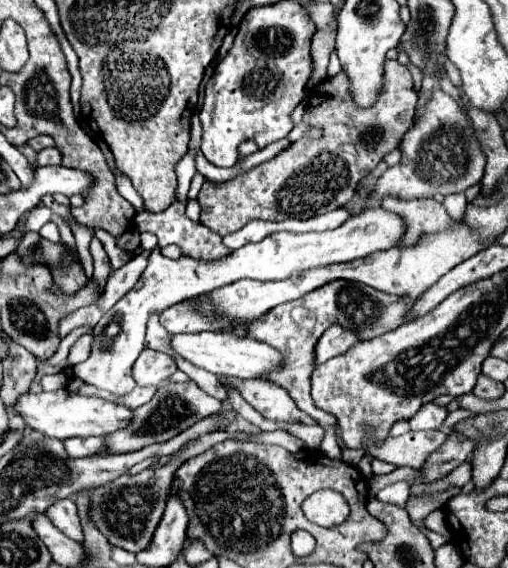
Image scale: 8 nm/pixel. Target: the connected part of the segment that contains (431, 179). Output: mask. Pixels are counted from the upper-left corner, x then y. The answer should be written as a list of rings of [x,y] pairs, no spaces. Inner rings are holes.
[[[431,90],[419,120],[415,120],[409,132],[403,136],[399,150],[403,154],[399,164],[383,172],[371,190],[369,200],[381,200],[387,196],[399,200],[421,200],[433,198],[437,192],[447,196],[449,192],[465,192],[483,180],[485,152],[477,130],[461,106],[443,90]]]

